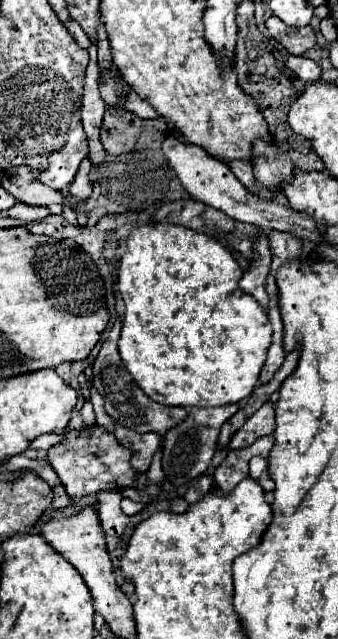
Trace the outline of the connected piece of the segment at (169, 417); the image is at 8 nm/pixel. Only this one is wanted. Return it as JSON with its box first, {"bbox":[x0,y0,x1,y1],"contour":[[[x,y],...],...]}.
{"bbox":[94,322,188,434],"contour":[[[116,322],[110,328],[110,336],[104,340],[96,360],[94,360],[94,384],[98,388],[98,392],[104,396],[104,404],[106,404],[106,412],[118,420],[122,426],[132,428],[136,432],[158,432],[158,434],[166,434],[172,426],[176,426],[180,420],[184,420],[184,416],[188,414],[186,408],[182,406],[164,406],[154,402],[152,398],[148,398],[138,384],[132,380],[132,376],[128,374],[128,370],[122,364],[122,358],[118,354],[118,338],[116,338]]]}

